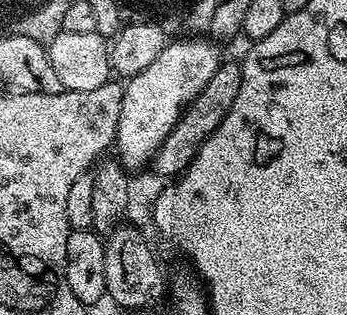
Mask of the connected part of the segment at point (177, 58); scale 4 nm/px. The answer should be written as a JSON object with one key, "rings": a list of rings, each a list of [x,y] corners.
{"rings":[[[168,40],[165,51],[145,67],[136,77],[126,82],[121,103],[121,119],[117,123],[114,148],[119,149],[118,160],[127,171],[152,164],[155,152],[165,143],[165,135],[173,131],[177,119],[198,93],[213,79],[221,64],[219,49],[214,40]]]}

